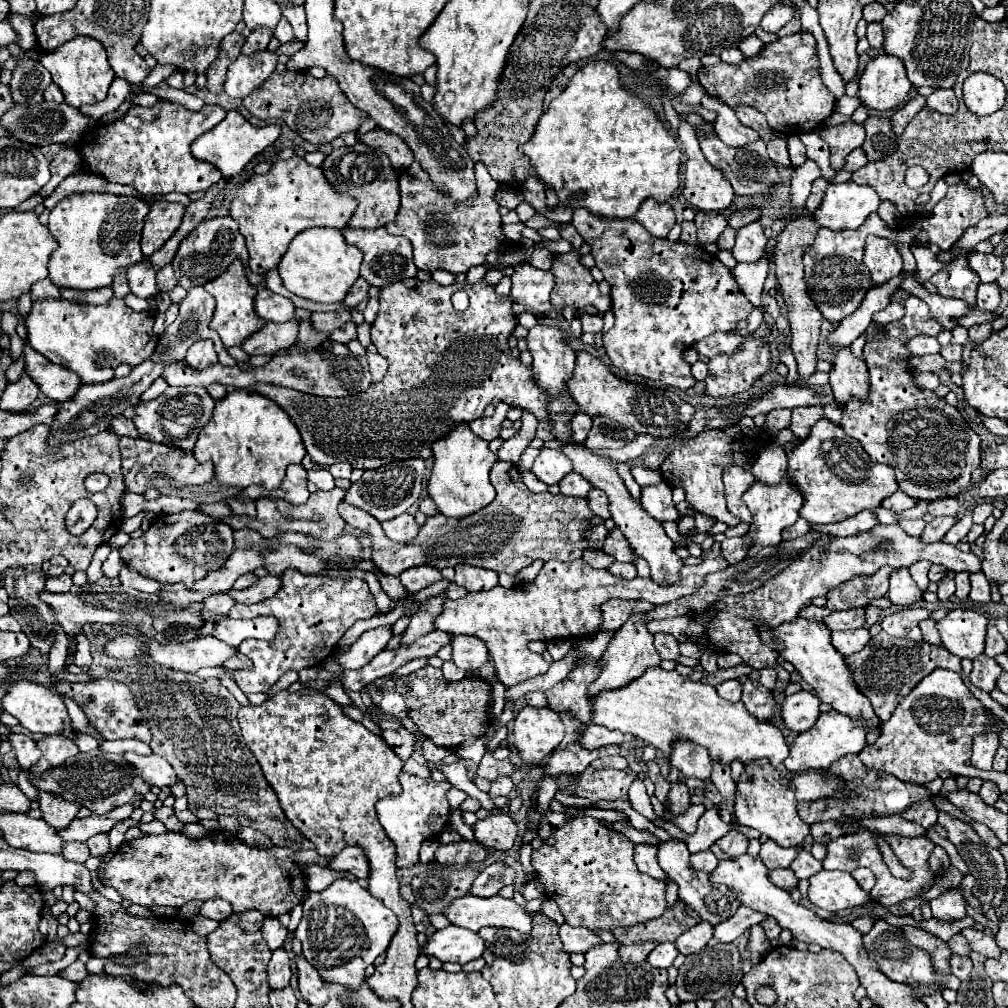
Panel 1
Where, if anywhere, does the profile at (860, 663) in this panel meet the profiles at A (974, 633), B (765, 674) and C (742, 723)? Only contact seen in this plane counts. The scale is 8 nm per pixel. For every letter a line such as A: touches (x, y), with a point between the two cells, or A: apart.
A: touches (951, 651)
B: apart
C: apart

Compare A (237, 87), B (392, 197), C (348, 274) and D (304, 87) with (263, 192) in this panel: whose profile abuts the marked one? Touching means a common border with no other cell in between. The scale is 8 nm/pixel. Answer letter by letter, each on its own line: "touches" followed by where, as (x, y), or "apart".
A: apart
B: touches (343, 194)
C: touches (302, 231)
D: apart

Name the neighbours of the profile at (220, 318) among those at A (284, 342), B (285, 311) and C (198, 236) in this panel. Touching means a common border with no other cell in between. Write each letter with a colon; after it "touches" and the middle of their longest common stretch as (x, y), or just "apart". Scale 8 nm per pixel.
A: touches (253, 333)
B: touches (255, 309)
C: touches (226, 269)

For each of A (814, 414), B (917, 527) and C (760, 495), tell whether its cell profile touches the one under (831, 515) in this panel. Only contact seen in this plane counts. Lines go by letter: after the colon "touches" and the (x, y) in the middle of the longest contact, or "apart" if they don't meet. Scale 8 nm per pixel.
A: touches (810, 429)
B: apart
C: touches (798, 491)

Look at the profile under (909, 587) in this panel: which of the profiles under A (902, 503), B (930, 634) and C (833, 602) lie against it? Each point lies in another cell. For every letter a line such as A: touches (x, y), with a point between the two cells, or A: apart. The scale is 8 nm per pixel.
A: apart
B: apart
C: touches (888, 582)

